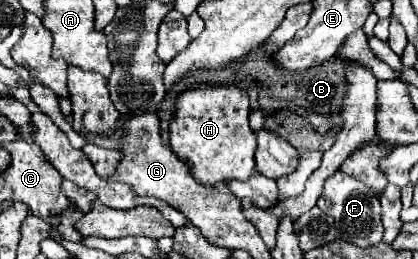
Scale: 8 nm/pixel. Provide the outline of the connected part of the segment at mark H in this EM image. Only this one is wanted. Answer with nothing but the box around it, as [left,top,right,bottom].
[170,84,256,186]

